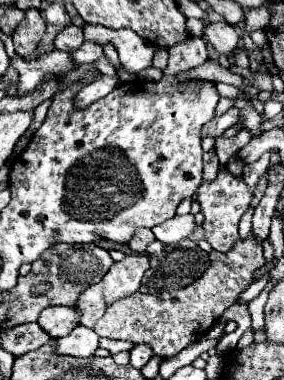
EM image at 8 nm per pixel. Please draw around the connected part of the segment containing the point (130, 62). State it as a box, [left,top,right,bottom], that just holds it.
[84,24,154,74]

